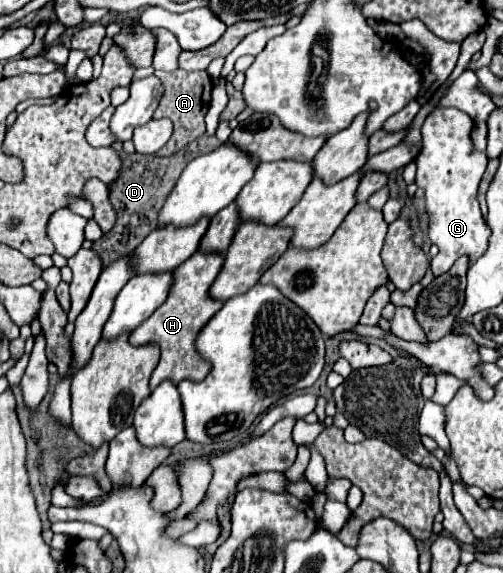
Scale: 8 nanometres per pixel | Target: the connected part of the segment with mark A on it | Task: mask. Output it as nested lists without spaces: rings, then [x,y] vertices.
[[[157,70],[155,76],[163,84],[163,96],[161,96],[161,102],[159,102],[153,118],[169,118],[175,126],[171,140],[165,144],[165,148],[161,148],[157,152],[157,156],[171,156],[171,154],[179,152],[181,148],[185,148],[195,138],[205,134],[205,120],[203,118],[205,118],[207,108],[209,108],[213,80],[205,70],[201,70],[201,72],[181,72],[181,70],[161,72],[161,70]]]

